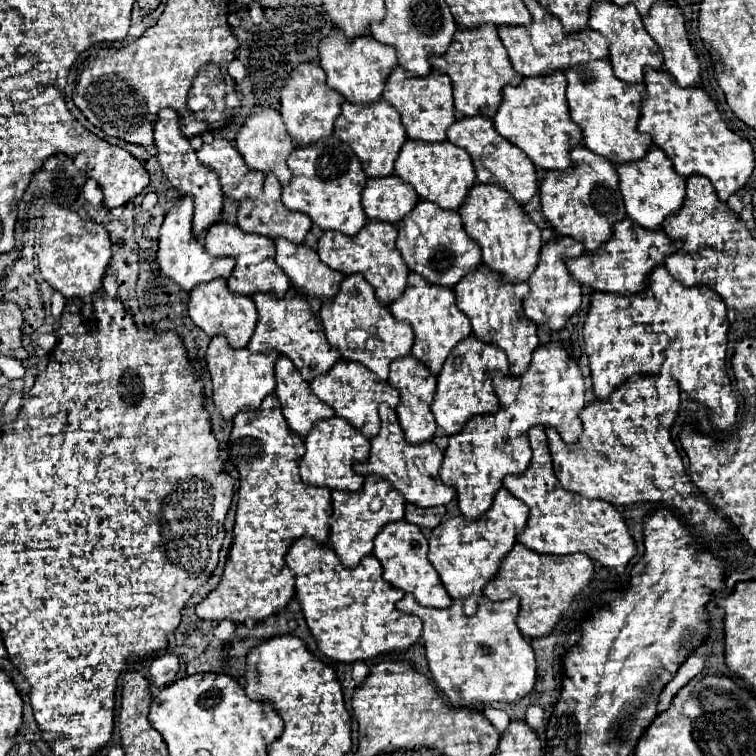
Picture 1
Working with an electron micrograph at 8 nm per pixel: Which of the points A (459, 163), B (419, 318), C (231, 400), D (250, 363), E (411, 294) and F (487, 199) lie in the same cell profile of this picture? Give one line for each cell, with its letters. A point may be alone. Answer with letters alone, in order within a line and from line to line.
A
B E
C D
F

